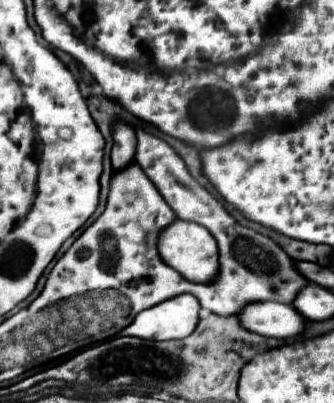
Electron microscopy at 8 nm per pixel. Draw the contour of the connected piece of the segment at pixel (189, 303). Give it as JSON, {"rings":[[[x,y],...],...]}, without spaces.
{"rings":[[[191,294],[169,298],[153,308],[143,310],[119,336],[143,340],[177,340],[187,338],[199,322],[199,302]]]}

